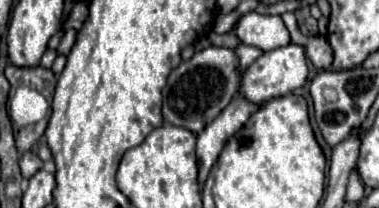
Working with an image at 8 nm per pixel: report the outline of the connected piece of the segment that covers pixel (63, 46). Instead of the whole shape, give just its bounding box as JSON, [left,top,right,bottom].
[56,30,76,56]

